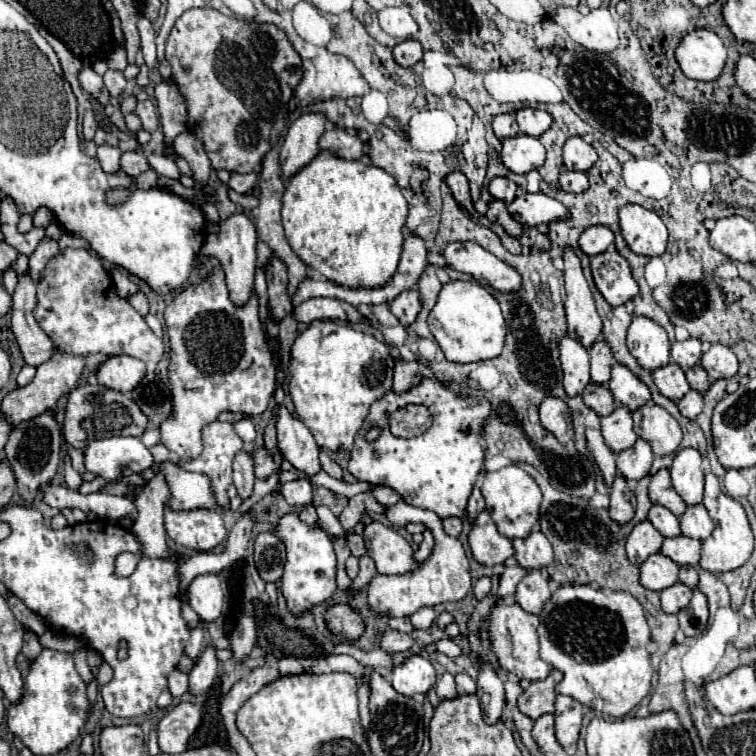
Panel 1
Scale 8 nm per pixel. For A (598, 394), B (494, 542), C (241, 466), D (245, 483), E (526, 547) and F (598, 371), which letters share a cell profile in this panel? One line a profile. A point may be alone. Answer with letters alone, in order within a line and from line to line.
A
B
C D
E
F

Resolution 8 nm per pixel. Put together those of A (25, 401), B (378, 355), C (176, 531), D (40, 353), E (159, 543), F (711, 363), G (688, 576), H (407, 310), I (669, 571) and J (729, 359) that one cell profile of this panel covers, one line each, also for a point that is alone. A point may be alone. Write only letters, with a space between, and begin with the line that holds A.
A
B
C
D
E
F J
G
H
I

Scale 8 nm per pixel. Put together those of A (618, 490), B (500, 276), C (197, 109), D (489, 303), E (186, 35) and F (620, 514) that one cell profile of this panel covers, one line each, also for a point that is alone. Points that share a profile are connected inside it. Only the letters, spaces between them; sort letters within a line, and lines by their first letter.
A F
B
C E
D

